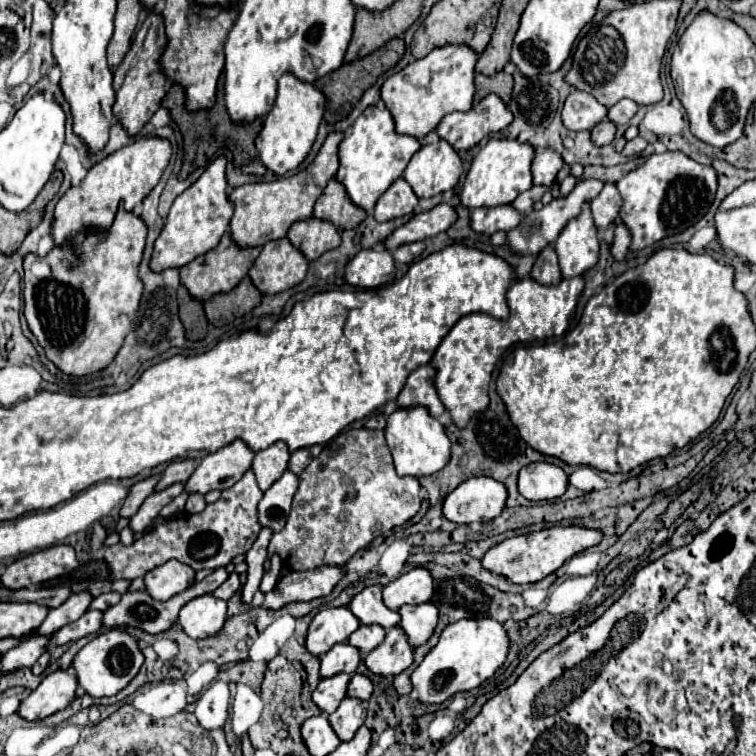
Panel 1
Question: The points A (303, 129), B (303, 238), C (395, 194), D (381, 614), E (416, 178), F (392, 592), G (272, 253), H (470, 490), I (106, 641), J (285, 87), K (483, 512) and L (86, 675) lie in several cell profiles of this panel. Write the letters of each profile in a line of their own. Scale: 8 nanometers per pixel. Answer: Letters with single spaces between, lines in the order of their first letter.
A J
B
C
D
E
F
G
H K
I L

